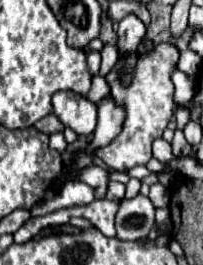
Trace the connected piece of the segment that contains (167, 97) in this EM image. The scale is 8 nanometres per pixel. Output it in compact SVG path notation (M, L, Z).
M167 42L167 44L159 44L151 50L151 54L147 56L139 56L137 60L137 70L135 76L131 80L131 84L127 88L119 86L117 74L115 70L119 68L119 64L107 74L107 82L111 86L113 98L117 98L119 104L125 106L127 110L127 118L123 124L121 134L105 148L101 148L97 152L97 156L111 168L111 170L121 170L127 172L133 166L141 166L147 164L151 160L151 144L155 138L161 138L163 130L167 128L171 116L173 116L173 82L171 82L171 70L177 66L177 58L179 58L179 50L175 48L175 44Z

